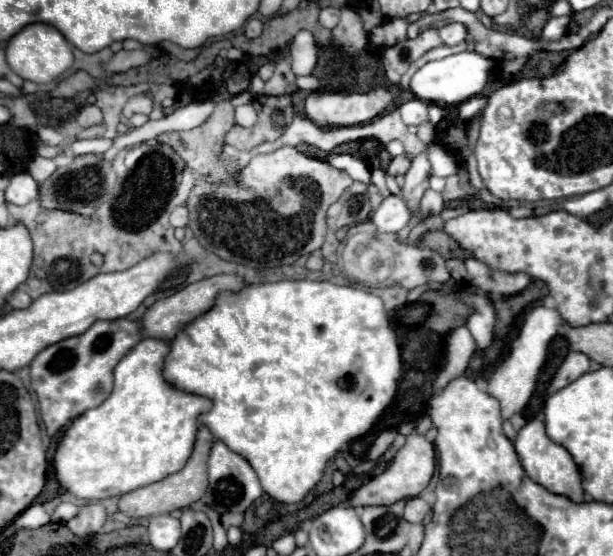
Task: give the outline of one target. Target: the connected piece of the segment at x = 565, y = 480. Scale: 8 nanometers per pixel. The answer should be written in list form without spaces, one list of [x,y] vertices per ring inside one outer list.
[[[529,421],[517,435],[515,441],[515,451],[519,455],[519,461],[525,469],[525,473],[539,485],[543,485],[547,491],[555,493],[555,495],[563,495],[567,499],[571,499],[573,503],[583,503],[585,501],[585,493],[581,487],[581,475],[579,469],[573,461],[573,457],[569,455],[569,451],[561,445],[557,445],[555,441],[551,441],[545,433],[545,425],[543,421]]]

